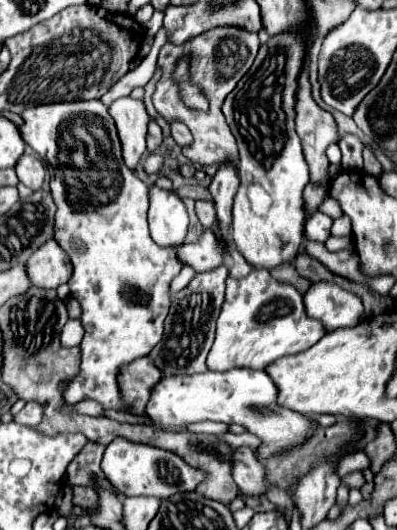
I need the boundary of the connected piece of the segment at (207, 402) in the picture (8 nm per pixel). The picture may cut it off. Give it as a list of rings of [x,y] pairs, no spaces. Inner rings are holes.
[[[234,368],[226,372],[202,372],[192,376],[164,376],[154,386],[150,402],[146,404],[146,416],[162,430],[186,428],[200,420],[214,420],[224,424],[242,424],[248,432],[256,434],[264,444],[258,448],[260,462],[266,462],[272,454],[302,444],[316,430],[312,420],[304,414],[280,408],[276,404],[276,386],[264,370]]]

